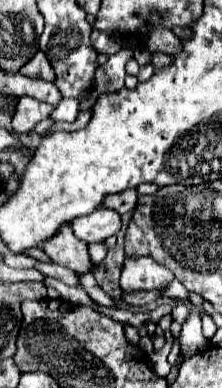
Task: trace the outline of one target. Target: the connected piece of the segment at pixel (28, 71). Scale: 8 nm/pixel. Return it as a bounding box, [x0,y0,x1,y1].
[22,51,54,81]

